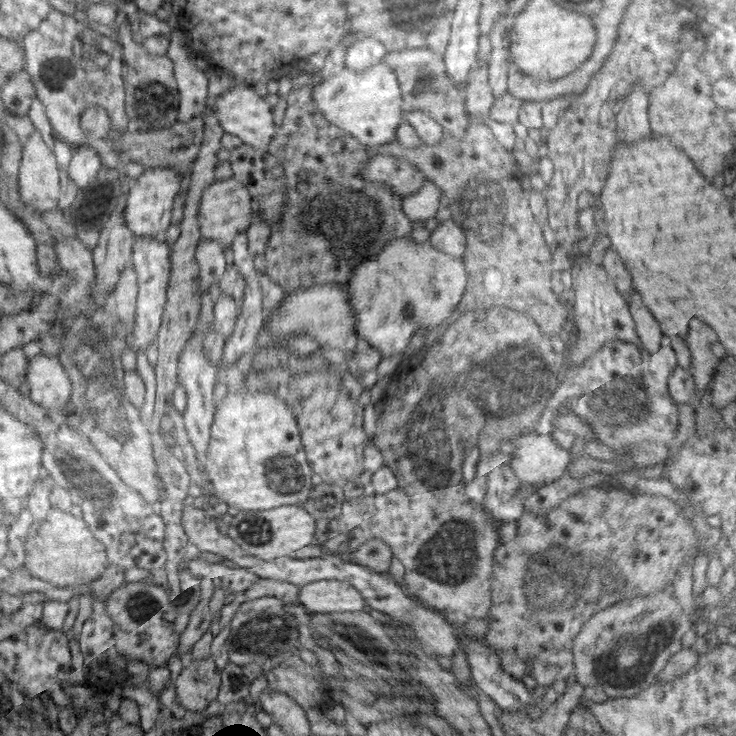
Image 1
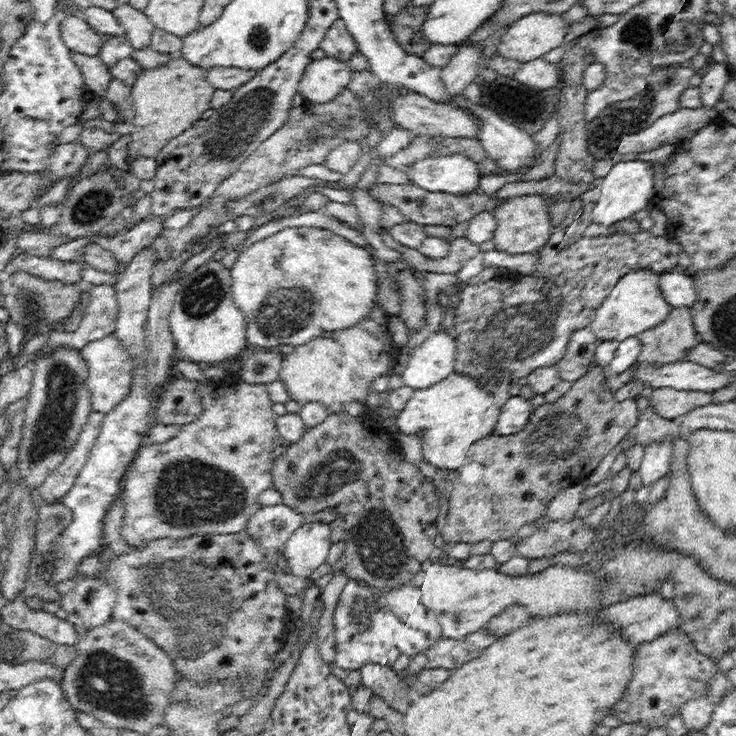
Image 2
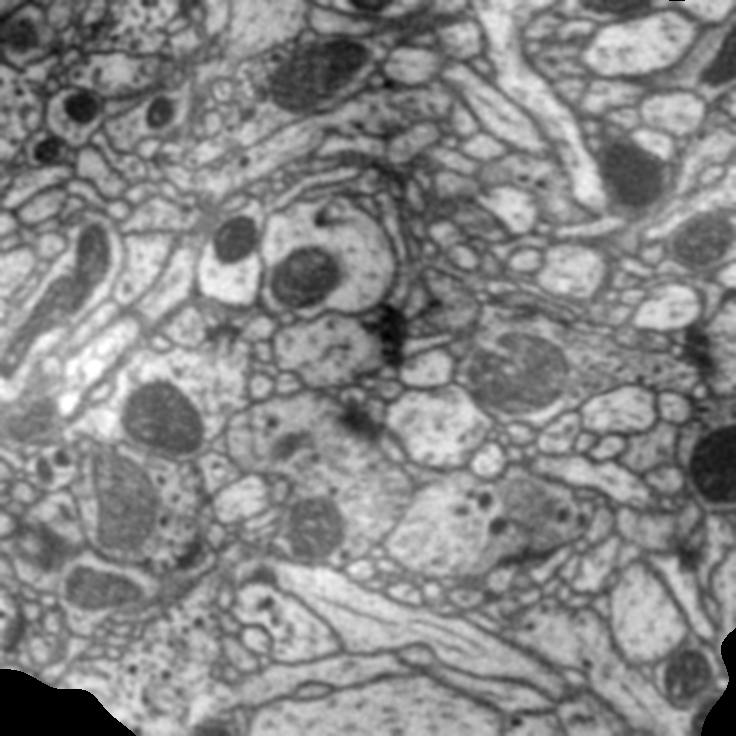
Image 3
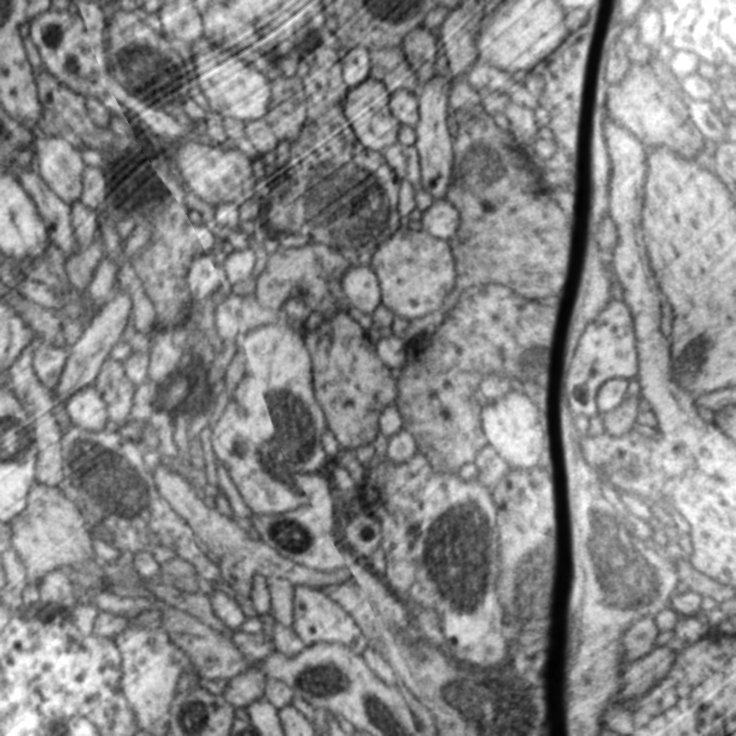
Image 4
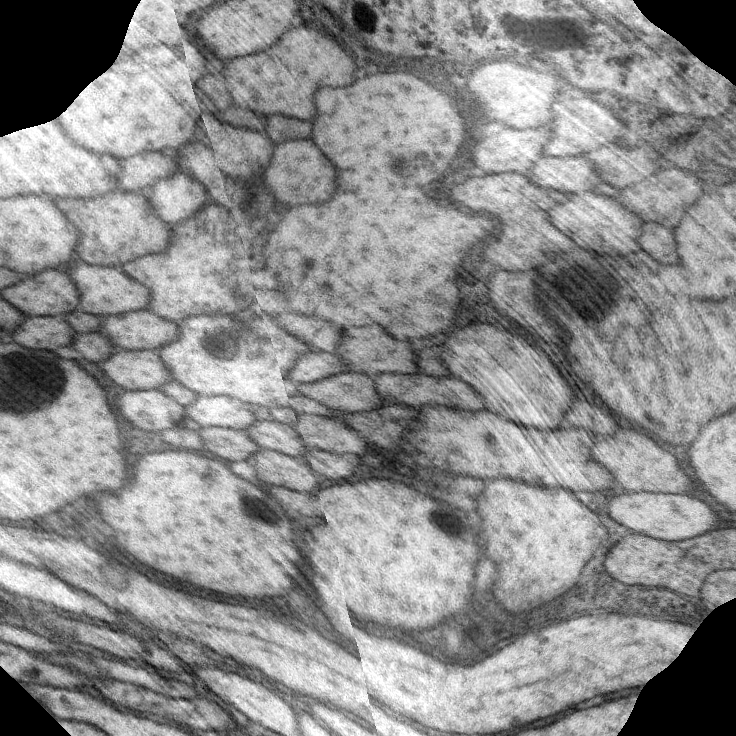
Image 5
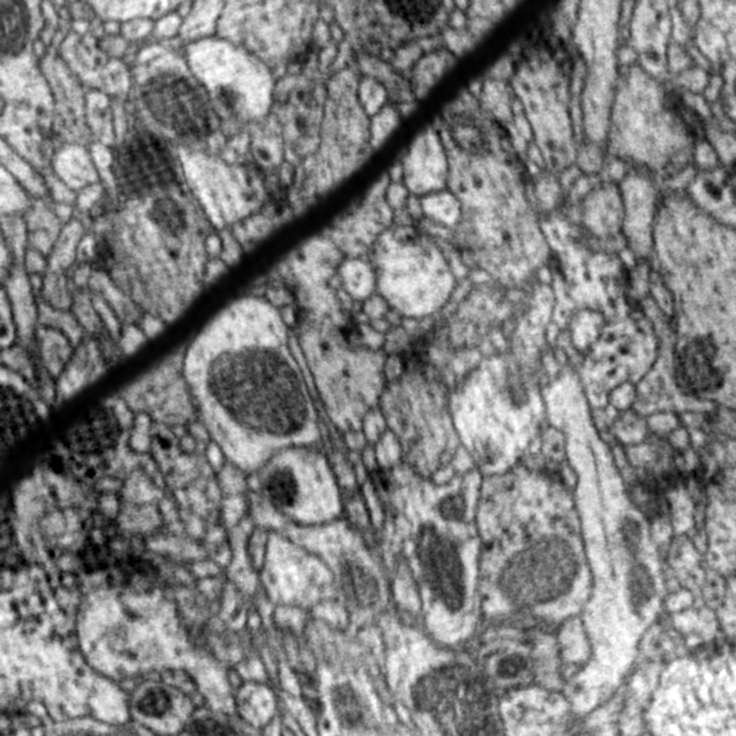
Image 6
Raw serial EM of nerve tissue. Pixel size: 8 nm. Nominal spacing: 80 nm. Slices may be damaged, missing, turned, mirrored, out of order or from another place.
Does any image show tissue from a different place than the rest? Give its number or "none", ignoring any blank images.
5

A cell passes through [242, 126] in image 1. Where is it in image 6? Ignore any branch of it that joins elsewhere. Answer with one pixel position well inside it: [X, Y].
[242, 89]

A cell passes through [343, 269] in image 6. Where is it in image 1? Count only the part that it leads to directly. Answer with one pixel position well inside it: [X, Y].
[324, 310]

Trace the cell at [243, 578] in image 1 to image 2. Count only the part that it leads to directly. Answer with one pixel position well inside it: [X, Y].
[191, 166]

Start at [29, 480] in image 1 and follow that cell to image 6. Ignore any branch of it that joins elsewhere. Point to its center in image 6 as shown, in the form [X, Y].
[7, 439]

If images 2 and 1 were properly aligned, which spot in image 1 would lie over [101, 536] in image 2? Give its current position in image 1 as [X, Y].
[483, 641]

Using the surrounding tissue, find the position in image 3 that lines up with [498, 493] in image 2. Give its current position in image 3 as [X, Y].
[451, 532]

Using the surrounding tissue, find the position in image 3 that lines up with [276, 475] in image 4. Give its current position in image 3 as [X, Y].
[296, 247]

